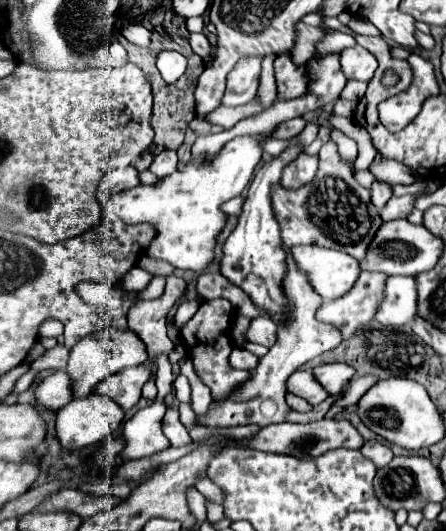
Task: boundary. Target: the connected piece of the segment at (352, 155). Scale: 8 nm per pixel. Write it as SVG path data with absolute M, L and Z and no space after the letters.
M332 128L330 138L338 144L338 152L342 160L349 164L354 173L356 170L354 163L358 155L356 142L336 128Z

